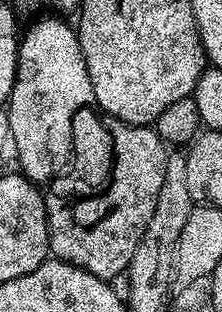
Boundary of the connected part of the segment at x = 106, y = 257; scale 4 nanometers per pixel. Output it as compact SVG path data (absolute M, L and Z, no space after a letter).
M92 108L80 109L73 117L73 128L71 168L48 182L43 193L49 220L49 252L56 260L66 261L99 279L112 282L113 277L120 273L122 276L128 270L135 247L139 247L147 223L151 223L155 203L159 203L159 190L163 188L167 146L156 128L125 125L113 117L98 115Z

